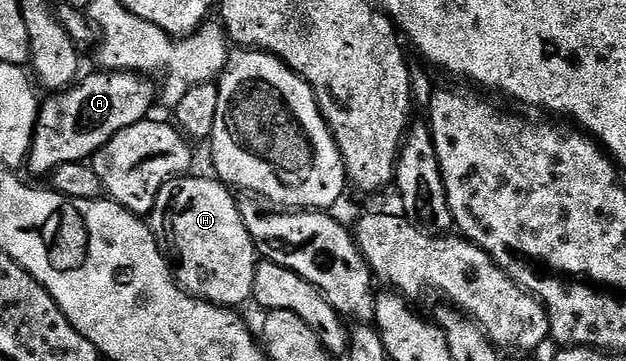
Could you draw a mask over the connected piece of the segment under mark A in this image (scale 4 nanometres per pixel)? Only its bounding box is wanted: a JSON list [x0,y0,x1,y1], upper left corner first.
[28,71,156,173]

